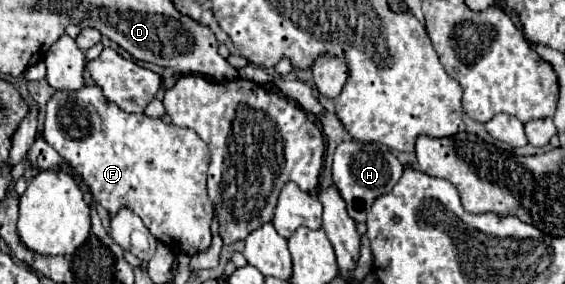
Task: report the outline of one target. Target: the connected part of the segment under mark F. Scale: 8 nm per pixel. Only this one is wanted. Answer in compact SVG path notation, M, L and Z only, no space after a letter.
M85 85L73 93L57 91L49 99L45 115L45 141L83 175L95 199L99 199L109 213L129 207L143 219L153 237L187 255L201 253L211 245L213 203L207 195L209 149L205 141L193 133L193 129L163 123L163 119L153 119L145 113L125 113L115 103L105 99L97 85Z

